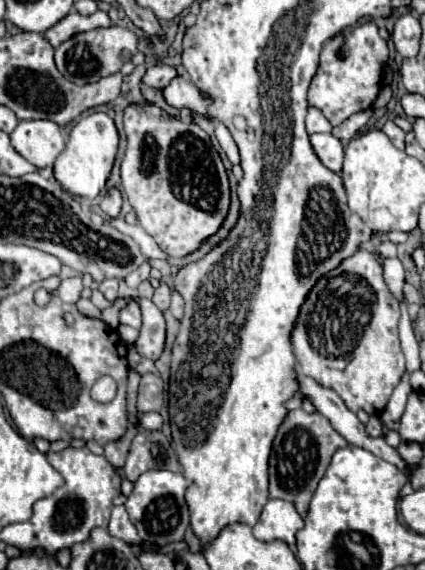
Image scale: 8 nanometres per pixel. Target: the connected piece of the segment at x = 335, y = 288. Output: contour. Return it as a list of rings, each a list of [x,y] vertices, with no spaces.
[[[358,249],[334,271],[322,275],[322,279],[318,279],[318,283],[310,289],[310,295],[306,295],[306,303],[302,303],[294,331],[290,335],[296,369],[314,377],[320,385],[334,389],[350,411],[356,413],[364,409],[368,415],[380,415],[406,371],[406,361],[398,337],[398,319],[400,307],[384,283],[382,265],[366,249]]]

